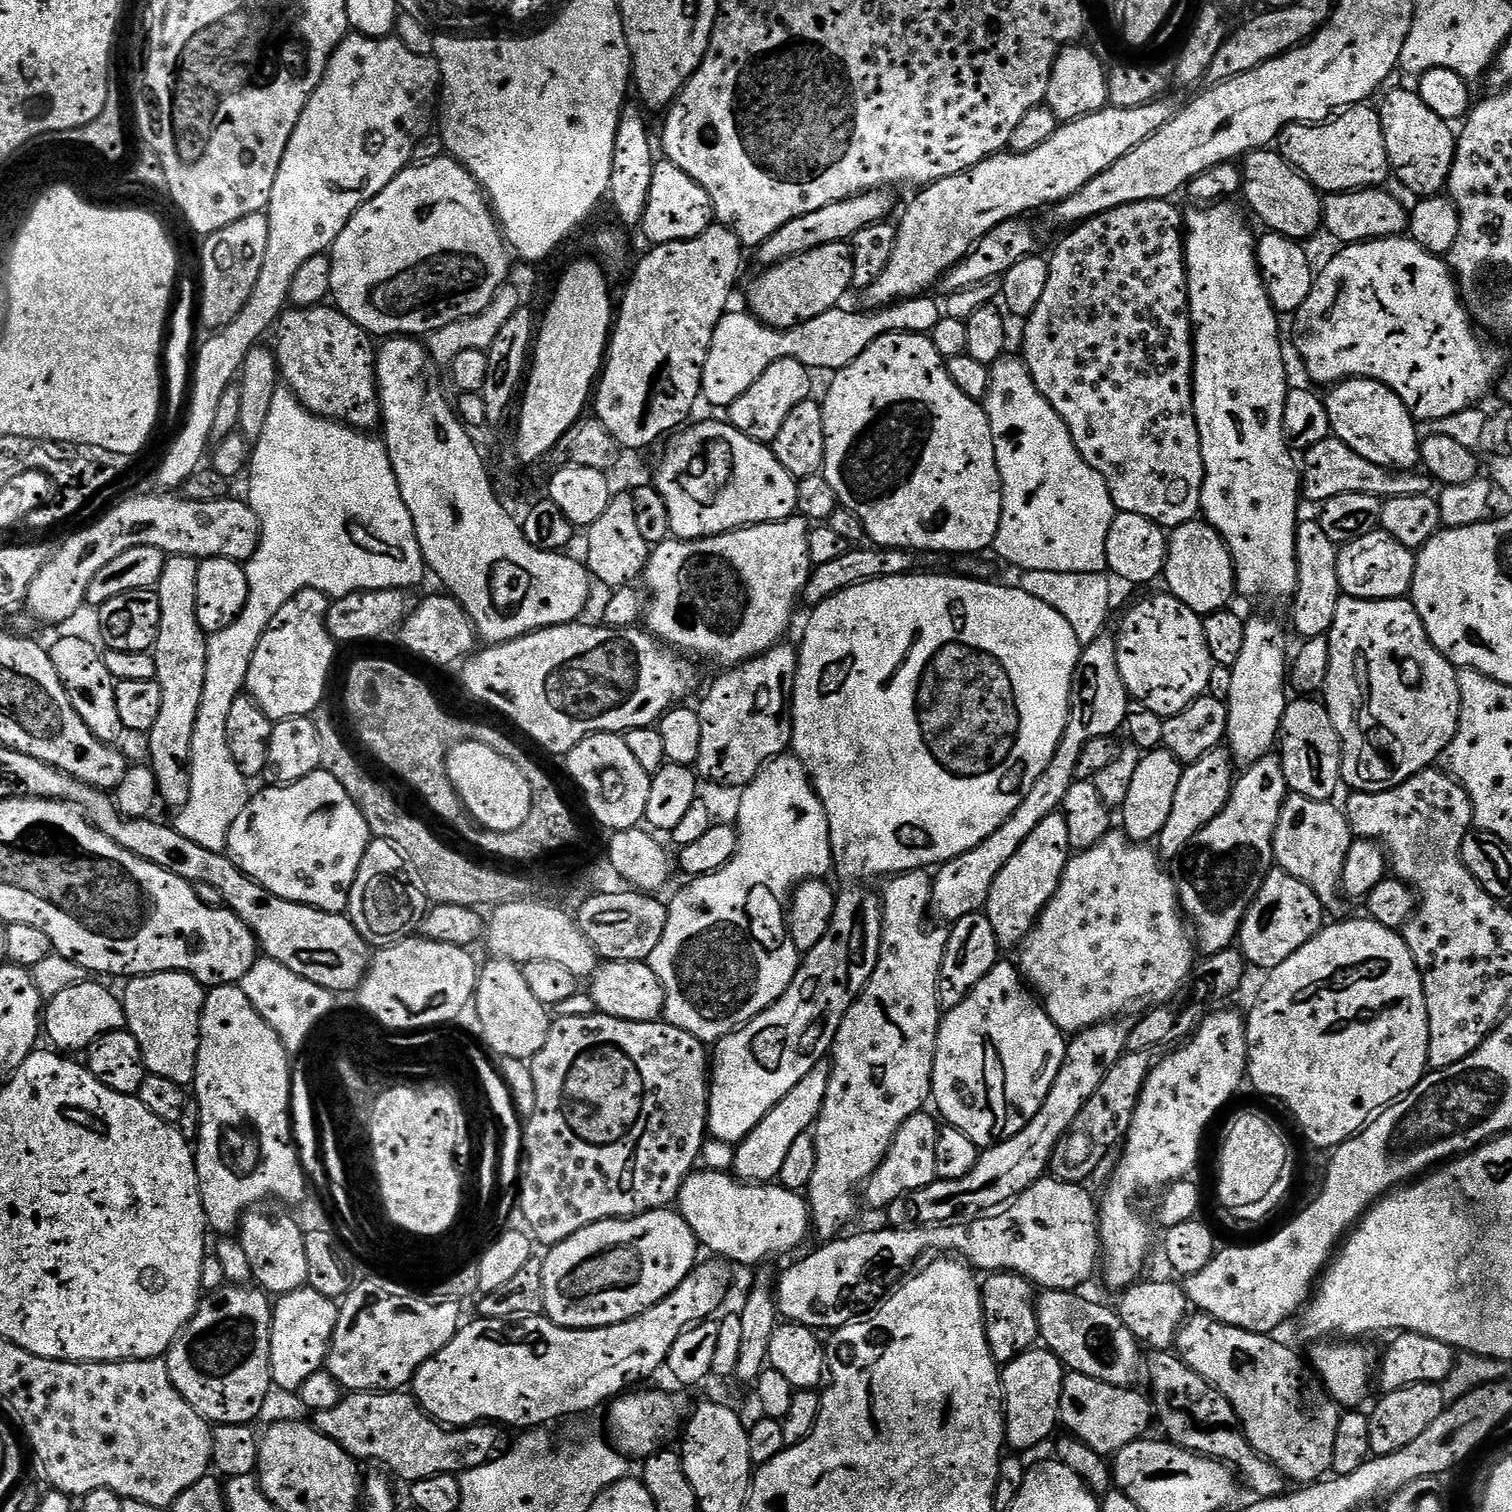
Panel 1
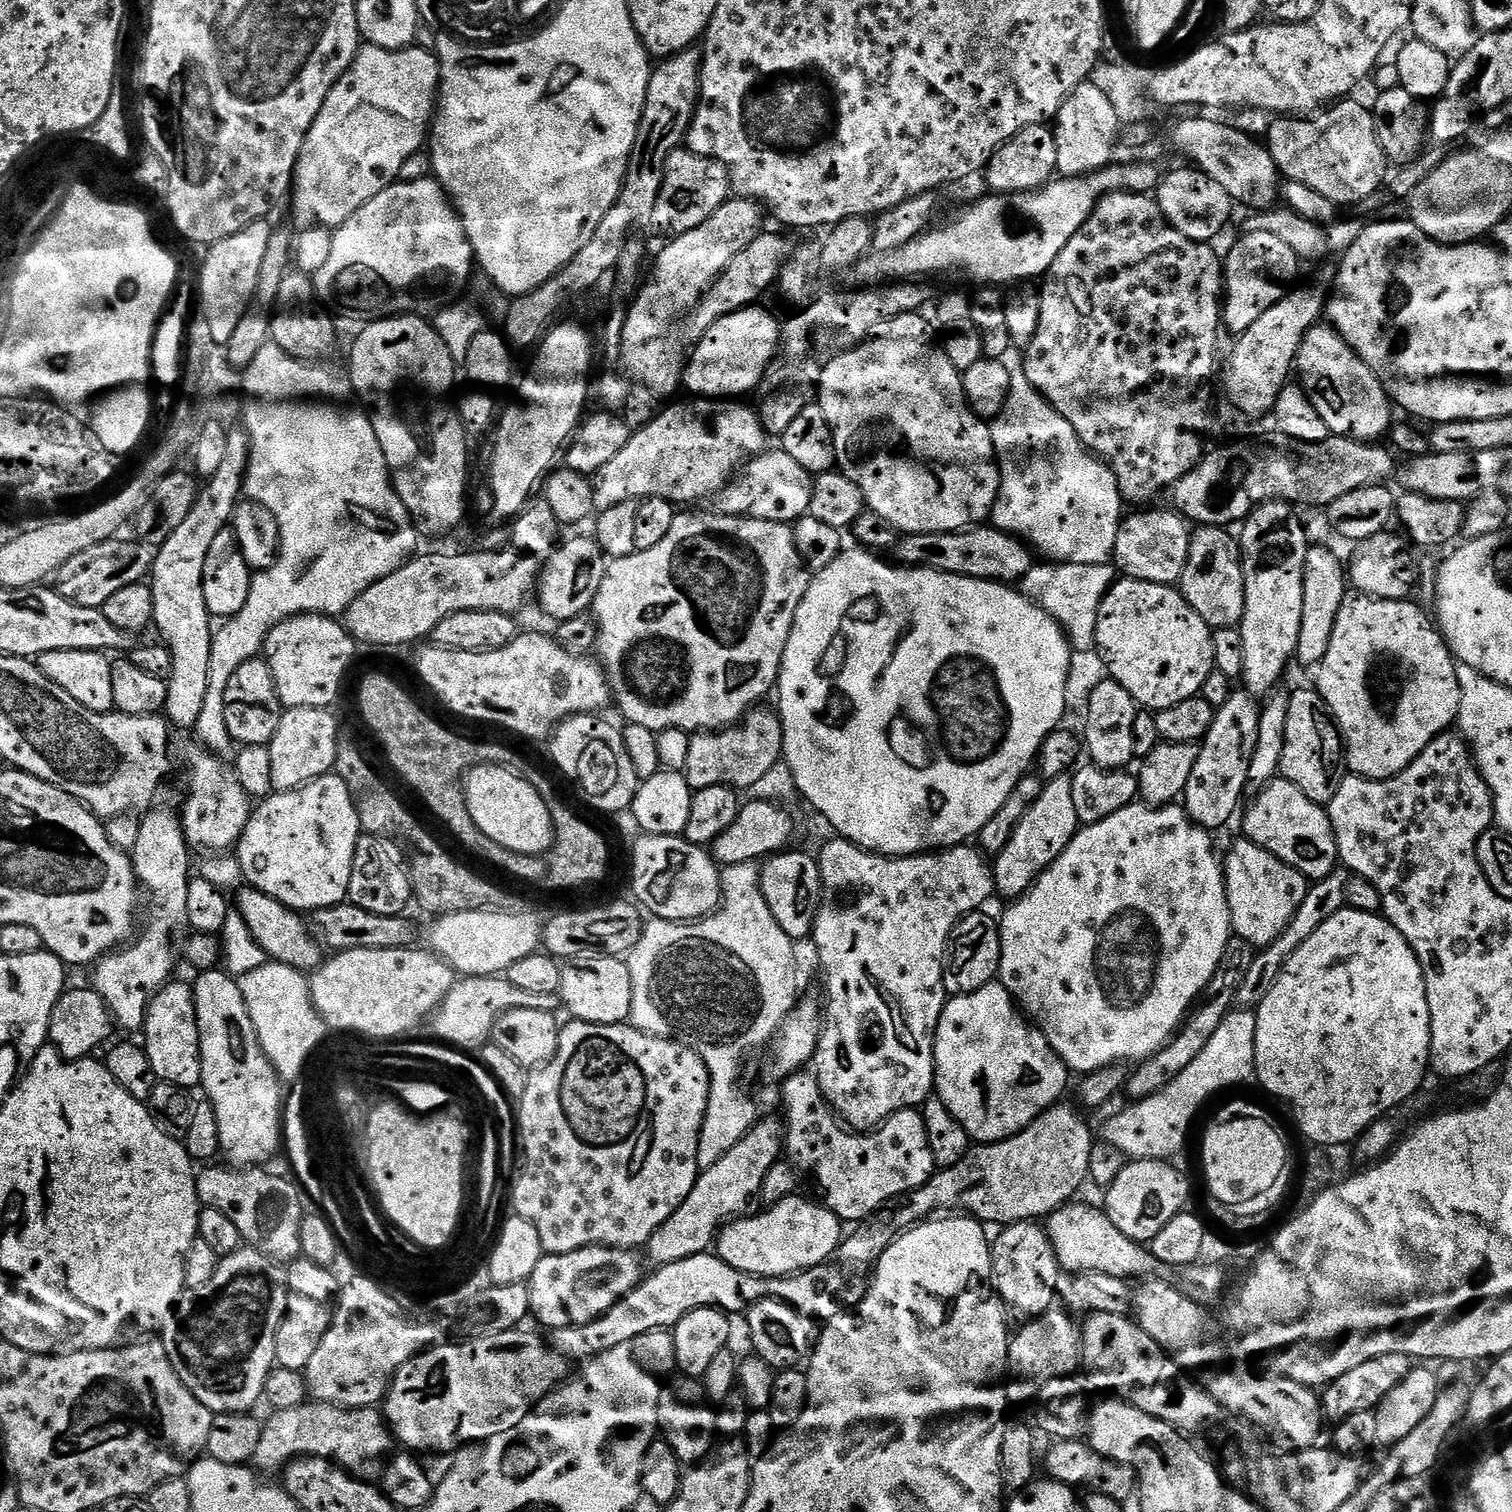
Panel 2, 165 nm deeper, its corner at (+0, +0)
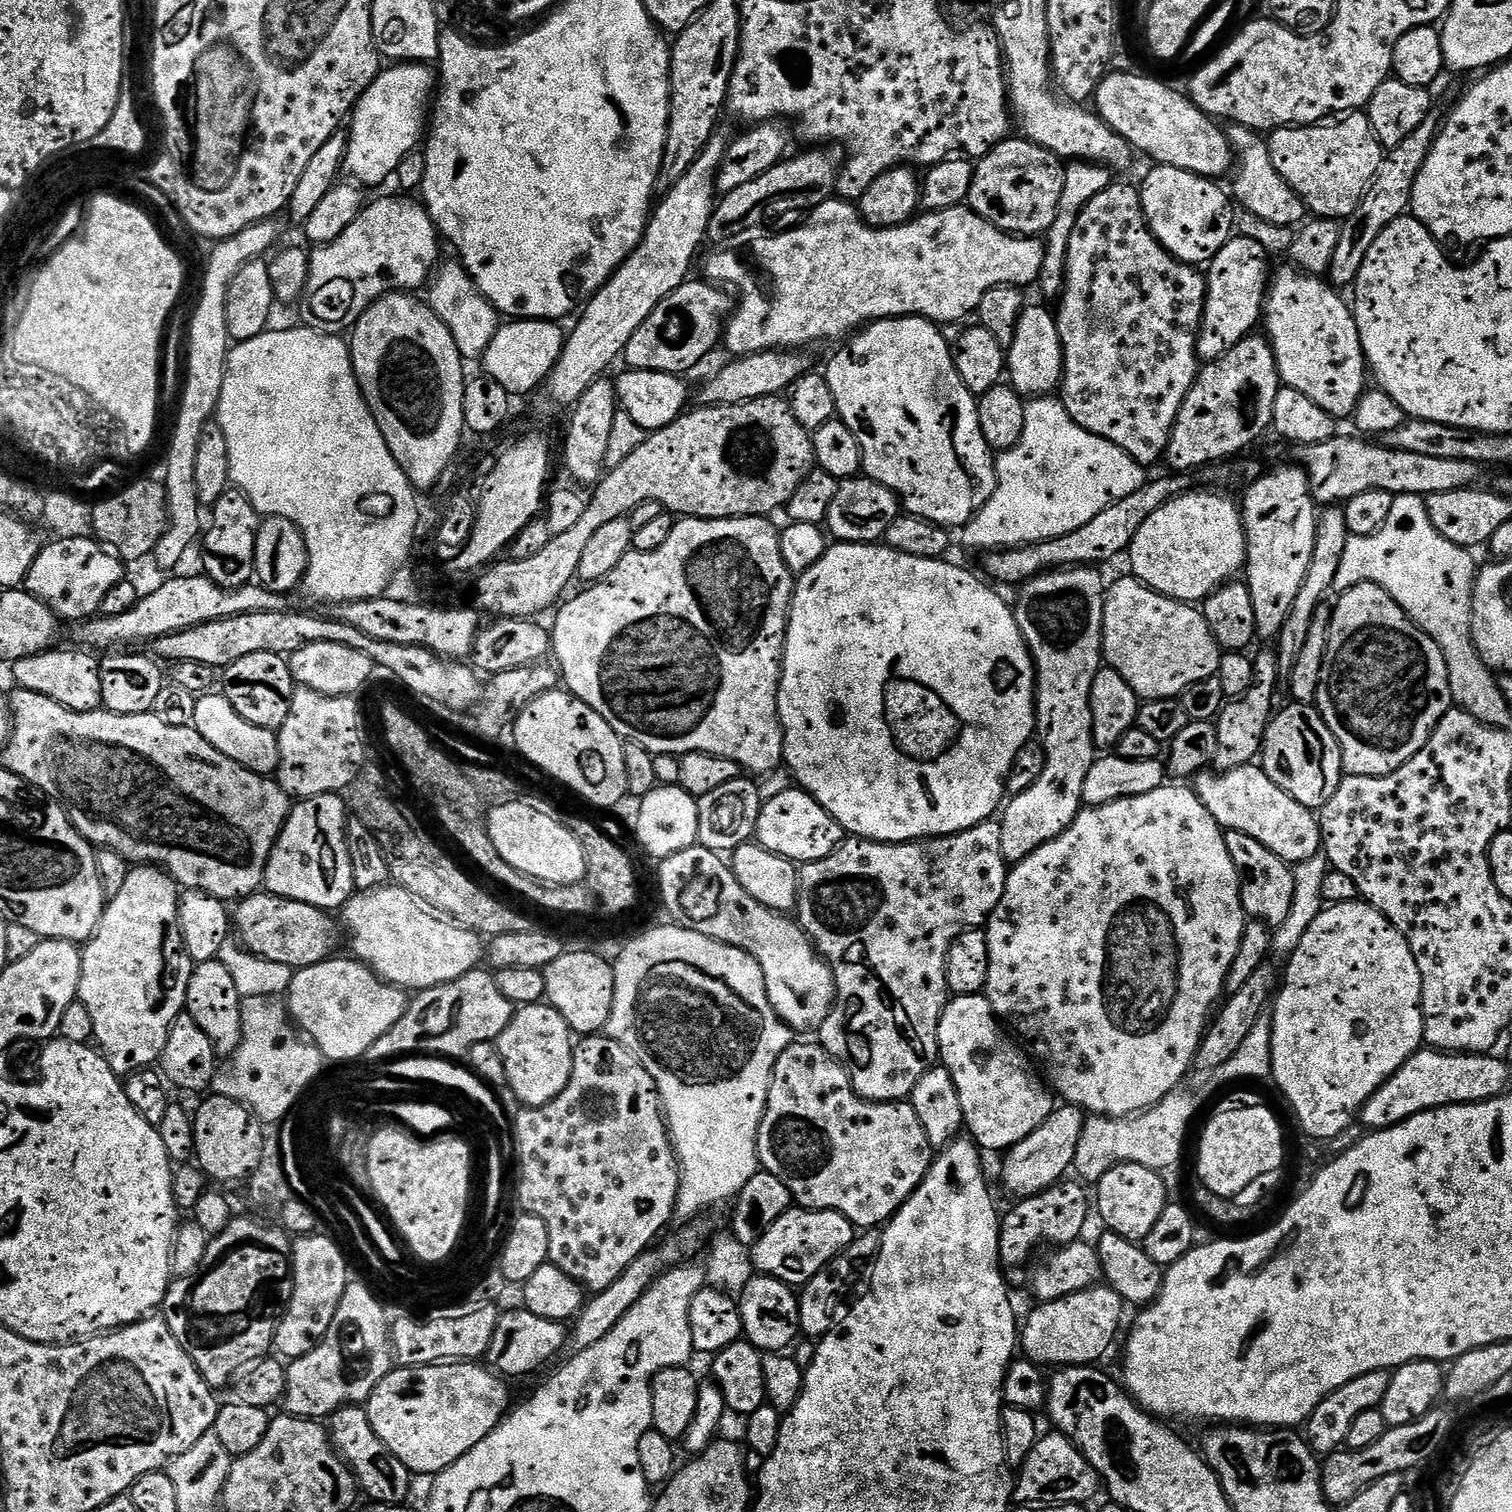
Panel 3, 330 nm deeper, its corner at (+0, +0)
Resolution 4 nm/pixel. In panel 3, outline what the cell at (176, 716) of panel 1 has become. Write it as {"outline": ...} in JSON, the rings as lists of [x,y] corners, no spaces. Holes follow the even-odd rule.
{"outline":[[[136,866],[126,874],[126,883],[122,890],[114,894],[104,905],[104,913],[94,930],[92,937],[83,945],[80,953],[80,991],[78,993],[79,1003],[90,1010],[90,1018],[94,1021],[94,1040],[99,1051],[106,1057],[109,1066],[115,1070],[116,1075],[126,1078],[131,1072],[137,1072],[143,1068],[153,1067],[163,1057],[166,1050],[166,1038],[170,1038],[170,1026],[181,1012],[185,1011],[188,1003],[188,987],[194,967],[188,951],[184,949],[184,939],[180,933],[178,922],[178,906],[180,905],[181,889],[175,880],[160,866]]]}

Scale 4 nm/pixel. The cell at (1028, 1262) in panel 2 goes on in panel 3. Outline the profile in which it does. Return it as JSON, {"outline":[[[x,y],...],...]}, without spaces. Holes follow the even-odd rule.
{"outline":[[[1065,1178],[1058,1184],[1051,1184],[1045,1192],[1017,1199],[1013,1203],[1016,1205],[1003,1213],[1000,1222],[1001,1265],[1008,1270],[1019,1264],[1027,1265],[1043,1240],[1049,1240],[1052,1246],[1077,1243],[1088,1224],[1088,1208],[1090,1212],[1090,1192],[1083,1187],[1087,1188],[1079,1179]]]}

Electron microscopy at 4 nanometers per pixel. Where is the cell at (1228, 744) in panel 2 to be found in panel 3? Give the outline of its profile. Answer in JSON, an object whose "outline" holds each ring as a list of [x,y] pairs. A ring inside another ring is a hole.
{"outline":[[[1275,651],[1255,653],[1252,665],[1254,682],[1250,690],[1246,690],[1244,696],[1229,699],[1214,721],[1218,730],[1218,754],[1215,767],[1222,772],[1229,772],[1243,764],[1251,764],[1261,755],[1268,722],[1274,715],[1272,699],[1276,696],[1276,683],[1281,683],[1282,680]]]}

